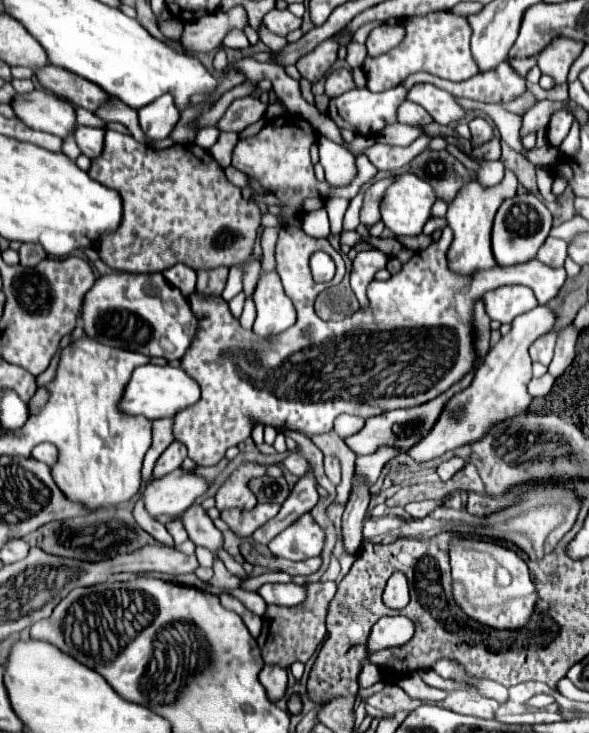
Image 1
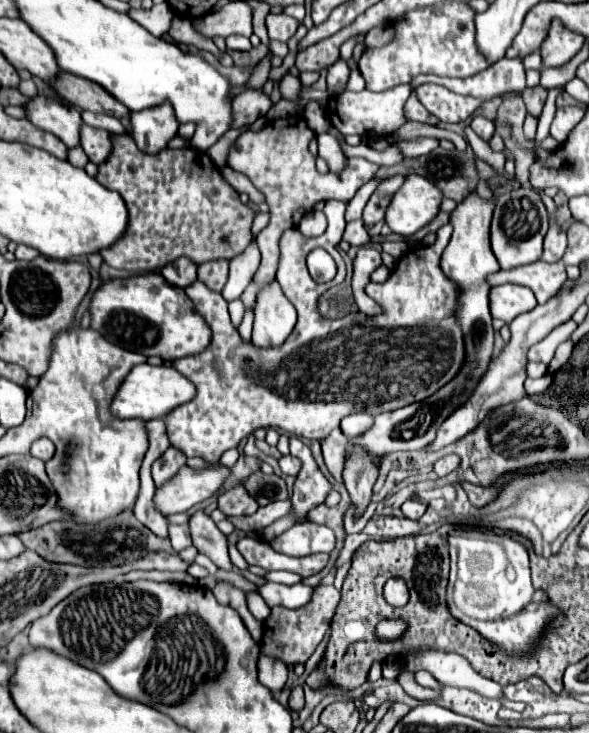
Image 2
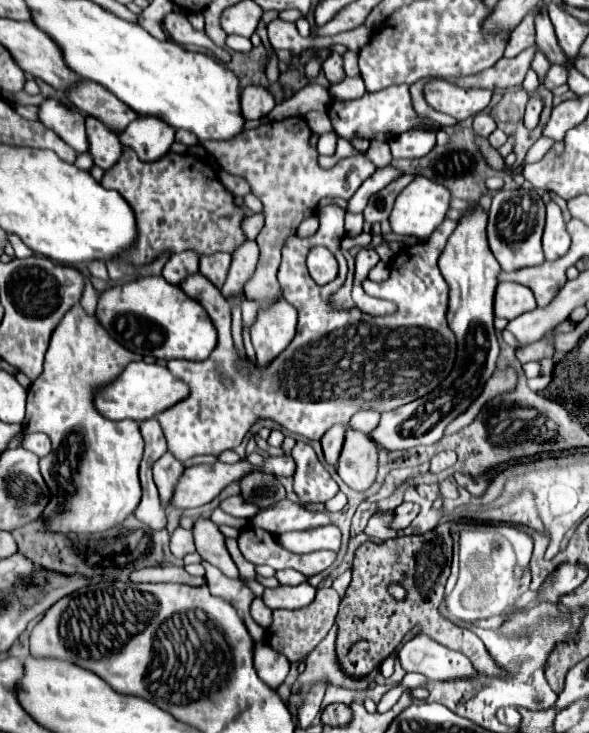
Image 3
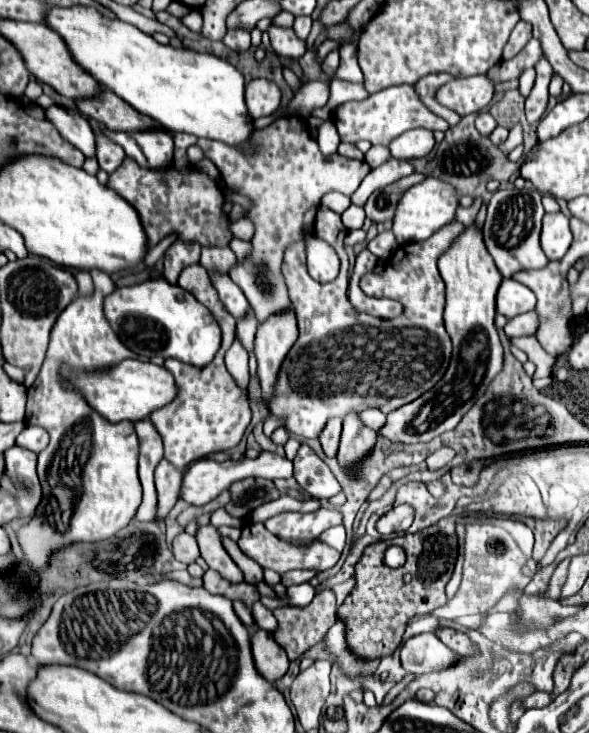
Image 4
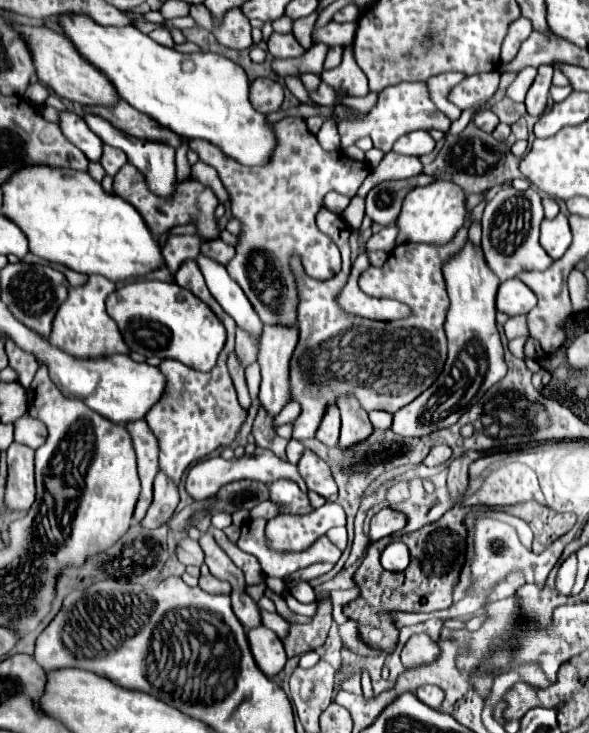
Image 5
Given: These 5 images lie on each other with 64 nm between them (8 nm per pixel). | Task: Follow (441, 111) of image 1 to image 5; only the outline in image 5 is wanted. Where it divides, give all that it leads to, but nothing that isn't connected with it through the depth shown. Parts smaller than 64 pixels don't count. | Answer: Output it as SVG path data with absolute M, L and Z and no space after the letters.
M498 70L468 76L462 84L458 84L450 92L450 102L460 106L462 110L470 108L480 100L488 100L498 90L498 82L500 82L500 72Z

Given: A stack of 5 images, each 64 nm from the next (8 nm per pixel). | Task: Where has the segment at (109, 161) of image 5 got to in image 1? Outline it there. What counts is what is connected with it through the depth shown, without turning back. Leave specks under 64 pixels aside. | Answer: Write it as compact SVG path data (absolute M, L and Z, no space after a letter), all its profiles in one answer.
M78 126L74 132L74 140L80 146L82 154L88 158L100 156L104 148L104 130L102 128L90 128L90 126Z

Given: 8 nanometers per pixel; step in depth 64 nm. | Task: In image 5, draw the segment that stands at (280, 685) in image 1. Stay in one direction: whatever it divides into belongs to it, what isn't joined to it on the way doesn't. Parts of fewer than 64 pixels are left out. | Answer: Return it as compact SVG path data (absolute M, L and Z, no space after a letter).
M260 625L254 630L248 630L248 642L250 642L250 650L254 654L258 668L268 678L276 676L284 668L286 652L284 652L282 640L276 636L276 632Z

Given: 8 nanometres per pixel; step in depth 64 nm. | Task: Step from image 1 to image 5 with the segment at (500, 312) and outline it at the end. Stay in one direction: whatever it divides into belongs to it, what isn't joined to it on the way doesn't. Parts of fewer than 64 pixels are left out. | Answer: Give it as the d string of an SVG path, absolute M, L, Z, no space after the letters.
M518 278L506 280L498 288L496 308L508 316L528 314L536 306L536 294L526 288L526 284Z

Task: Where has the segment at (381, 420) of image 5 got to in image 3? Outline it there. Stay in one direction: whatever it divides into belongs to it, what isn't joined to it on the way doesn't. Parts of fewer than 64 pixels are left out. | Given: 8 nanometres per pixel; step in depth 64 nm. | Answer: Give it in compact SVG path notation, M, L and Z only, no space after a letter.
M360 410L360 412L356 412L356 414L350 418L348 426L356 428L356 430L372 432L372 428L376 428L378 422L380 422L380 414L378 414L378 412L374 412L374 410Z

